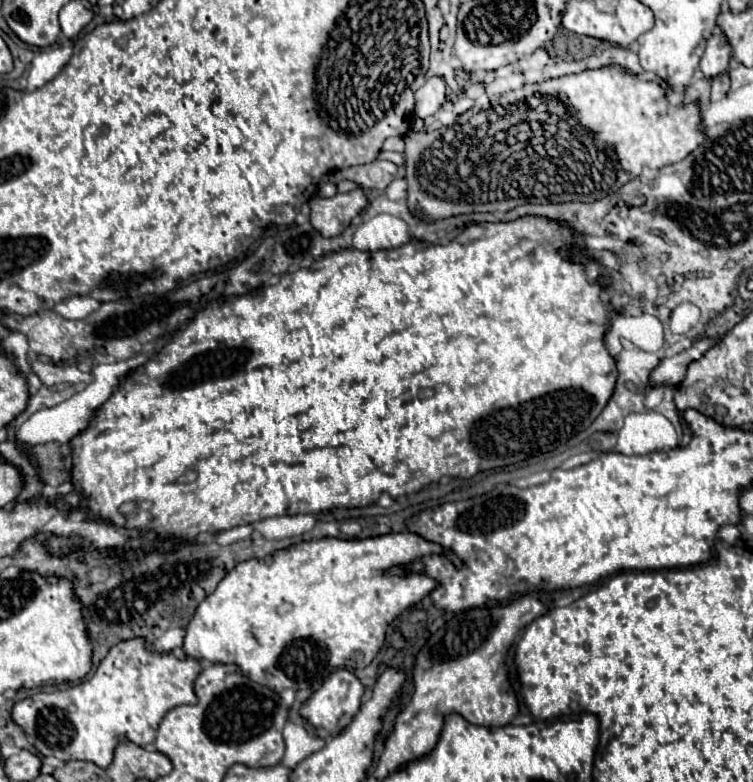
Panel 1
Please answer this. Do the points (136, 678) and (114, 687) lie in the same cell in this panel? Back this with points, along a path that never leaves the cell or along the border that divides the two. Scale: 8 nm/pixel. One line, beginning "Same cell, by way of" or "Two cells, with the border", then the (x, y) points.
Same cell, by way of (125, 689)

